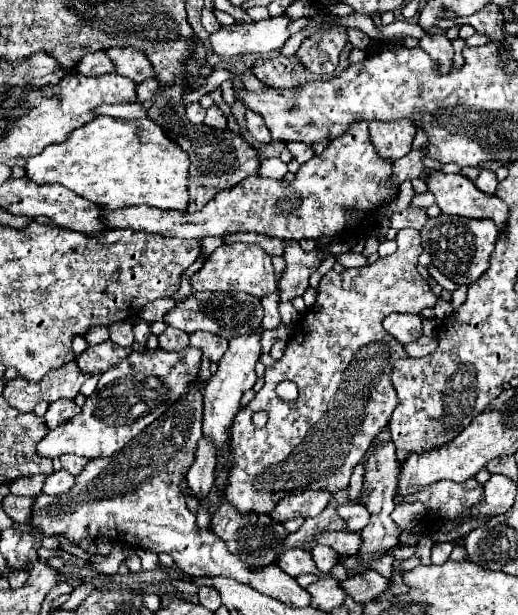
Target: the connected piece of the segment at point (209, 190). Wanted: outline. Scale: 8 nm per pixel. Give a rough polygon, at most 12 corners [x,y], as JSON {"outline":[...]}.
{"outline":[[166,86],[148,116],[186,148],[198,184],[190,212],[256,176],[242,136],[186,120],[182,88]]}

